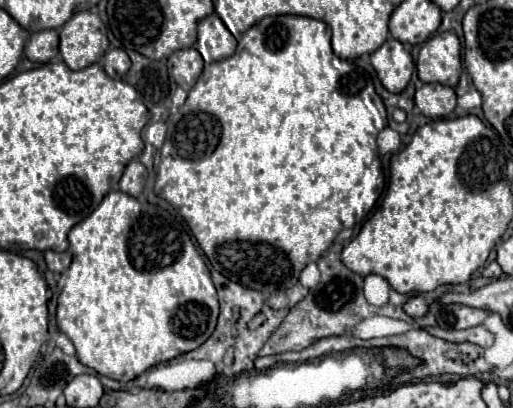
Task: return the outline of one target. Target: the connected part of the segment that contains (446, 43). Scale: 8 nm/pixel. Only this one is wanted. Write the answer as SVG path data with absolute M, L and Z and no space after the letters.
M440 32L428 38L418 54L416 70L422 82L438 82L454 88L462 70L458 36L454 32Z

